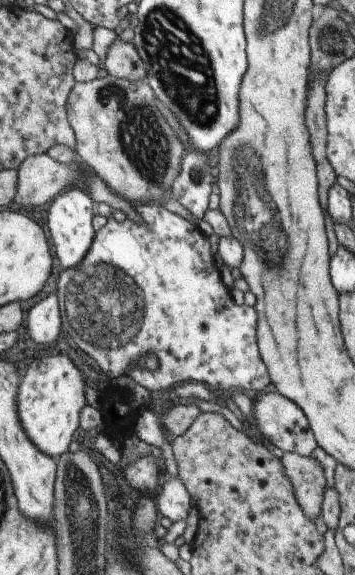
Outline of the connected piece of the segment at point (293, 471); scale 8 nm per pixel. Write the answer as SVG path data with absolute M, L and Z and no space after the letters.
M285 453L279 459L284 476L291 482L294 496L307 519L315 521L322 513L326 479L319 462L296 453Z

